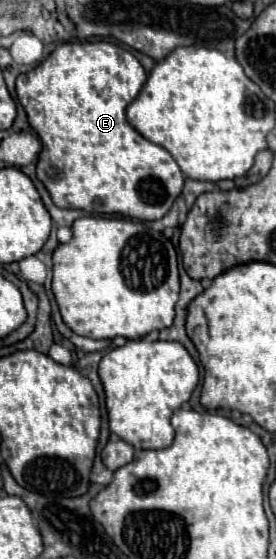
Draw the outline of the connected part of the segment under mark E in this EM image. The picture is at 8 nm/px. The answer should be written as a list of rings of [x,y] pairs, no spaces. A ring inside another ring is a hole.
[[[64,42],[42,64],[18,76],[16,96],[42,142],[36,164],[38,178],[58,208],[80,208],[90,214],[122,214],[150,222],[160,220],[180,196],[184,174],[172,154],[146,140],[126,118],[128,106],[138,98],[146,80],[148,76],[134,54],[112,42]],[[50,168],[58,172],[58,180],[48,176]]]

